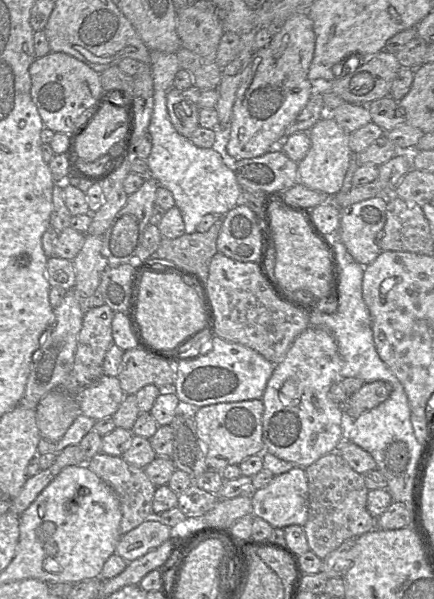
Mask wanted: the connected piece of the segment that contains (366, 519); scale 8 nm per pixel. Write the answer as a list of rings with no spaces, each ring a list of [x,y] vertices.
[[[338,452],[323,455],[305,468],[308,484],[308,519],[303,526],[308,546],[320,559],[348,538],[358,538],[375,528],[375,517],[367,509],[367,489],[362,474],[353,470]]]

